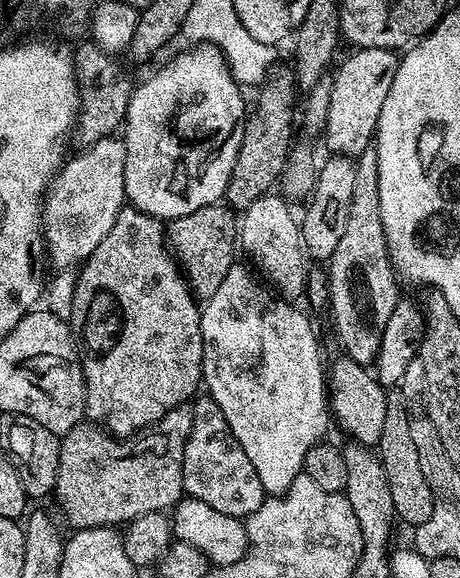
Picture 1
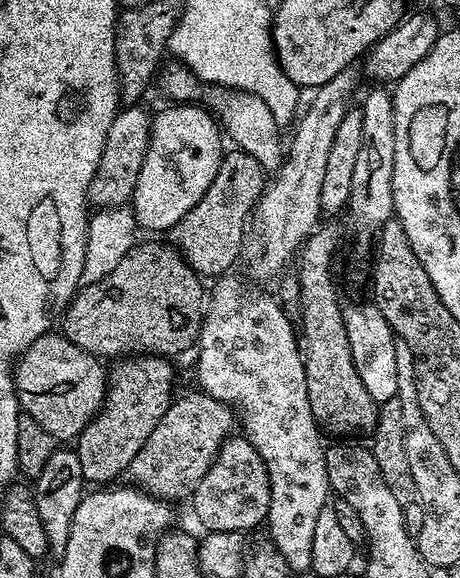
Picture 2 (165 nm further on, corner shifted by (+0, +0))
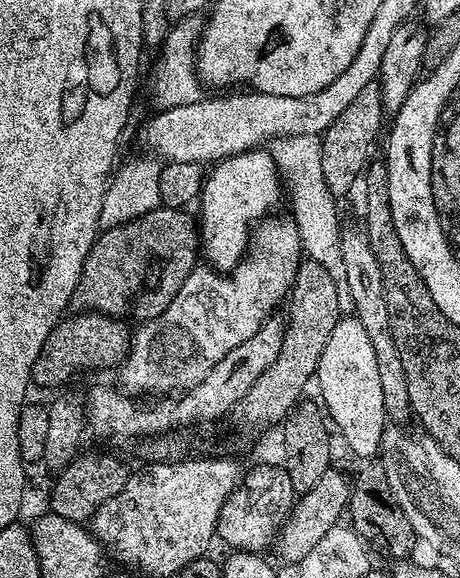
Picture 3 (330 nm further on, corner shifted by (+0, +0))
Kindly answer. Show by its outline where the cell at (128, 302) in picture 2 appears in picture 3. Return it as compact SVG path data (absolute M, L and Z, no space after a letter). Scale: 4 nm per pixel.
M80 310L76 316L65 315L56 321L50 330L46 342L42 342L42 350L38 350L38 358L34 358L31 383L40 388L56 388L67 382L71 376L86 368L115 369L124 362L128 353L130 328L124 325L123 319L105 316L102 312Z

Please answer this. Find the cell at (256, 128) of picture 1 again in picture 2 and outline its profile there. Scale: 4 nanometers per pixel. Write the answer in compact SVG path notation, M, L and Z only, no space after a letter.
M231 151L221 155L220 169L214 174L214 182L210 182L210 190L170 230L171 247L178 250L189 268L201 278L220 278L227 273L224 271L240 254L244 236L246 240L246 221L264 192L266 173L262 166L246 152Z

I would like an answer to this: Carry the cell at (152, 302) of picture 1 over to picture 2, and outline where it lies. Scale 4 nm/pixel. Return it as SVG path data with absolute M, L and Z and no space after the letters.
M136 354L131 358L120 358L106 376L104 389L104 401L95 418L80 432L74 444L74 451L80 463L85 481L92 486L104 486L109 482L116 482L119 476L123 477L128 471L130 462L134 462L134 454L142 450L142 442L150 438L154 426L166 414L168 407L172 405L174 393L172 393L172 368L167 359L151 354Z

